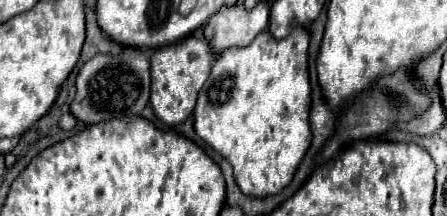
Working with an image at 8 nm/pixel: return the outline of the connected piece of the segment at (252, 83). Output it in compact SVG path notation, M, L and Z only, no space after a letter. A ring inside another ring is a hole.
M305 26L293 28L291 34L283 40L275 40L269 30L263 30L249 46L235 46L221 52L203 90L199 92L193 112L195 132L233 166L235 182L239 184L241 192L249 196L267 196L281 192L291 182L301 158L311 144L309 40L311 34Z

